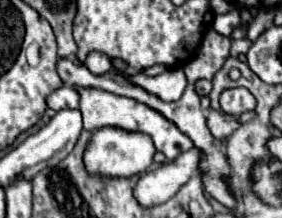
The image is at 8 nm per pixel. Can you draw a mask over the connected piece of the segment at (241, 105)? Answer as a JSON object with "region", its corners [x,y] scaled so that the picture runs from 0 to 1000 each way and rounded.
{"region":[[[801,408],[780,436],[780,482],[787,482],[787,518],[837,537],[851,518],[901,500],[901,445],[872,408]]]}

